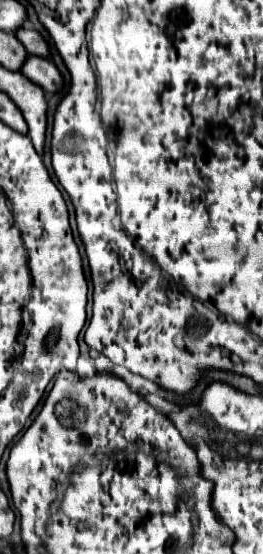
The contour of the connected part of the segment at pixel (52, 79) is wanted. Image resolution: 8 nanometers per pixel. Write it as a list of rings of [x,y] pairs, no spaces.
[[[29,56],[29,60],[25,60],[21,72],[25,72],[25,76],[29,76],[29,80],[33,80],[35,84],[41,84],[41,88],[45,88],[45,92],[59,92],[63,88],[63,76],[59,72],[59,68],[41,56]]]

